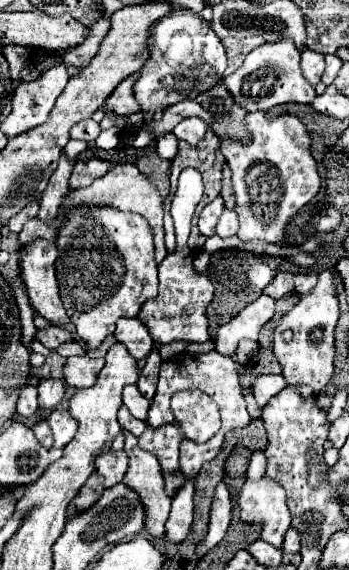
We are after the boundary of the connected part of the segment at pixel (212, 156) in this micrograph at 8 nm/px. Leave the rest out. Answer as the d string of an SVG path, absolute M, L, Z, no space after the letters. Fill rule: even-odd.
M211 127L207 129L201 147L199 145L191 147L185 141L179 141L179 153L171 161L171 191L175 191L181 169L195 167L203 175L203 185L205 185L205 193L197 205L197 215L199 215L203 207L211 203L221 191L221 165L223 157L217 149L217 135Z

